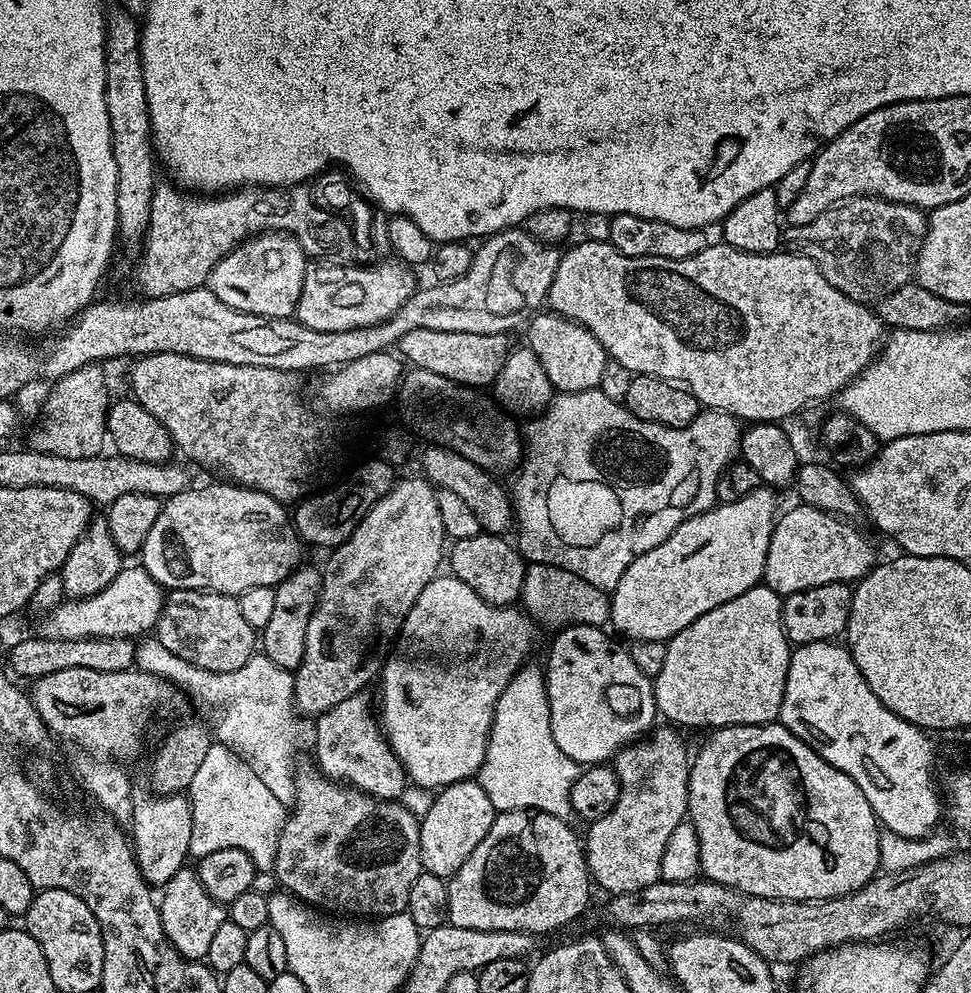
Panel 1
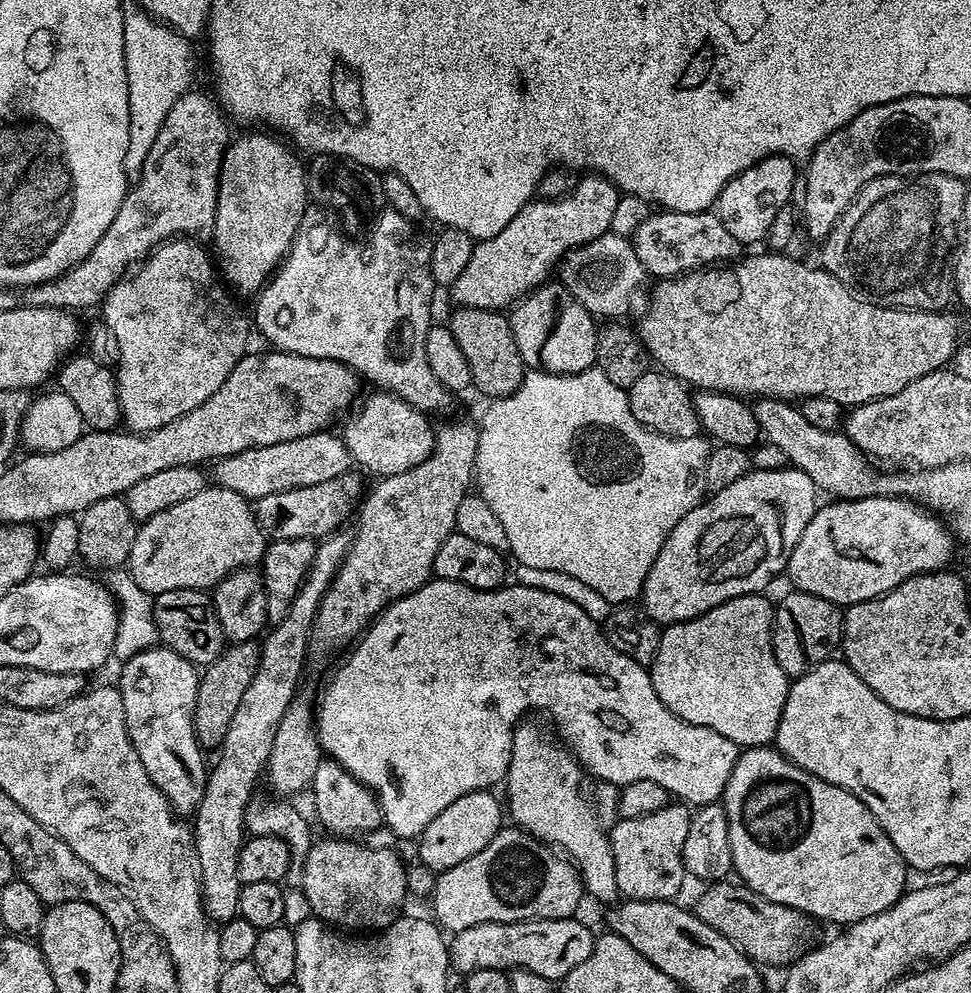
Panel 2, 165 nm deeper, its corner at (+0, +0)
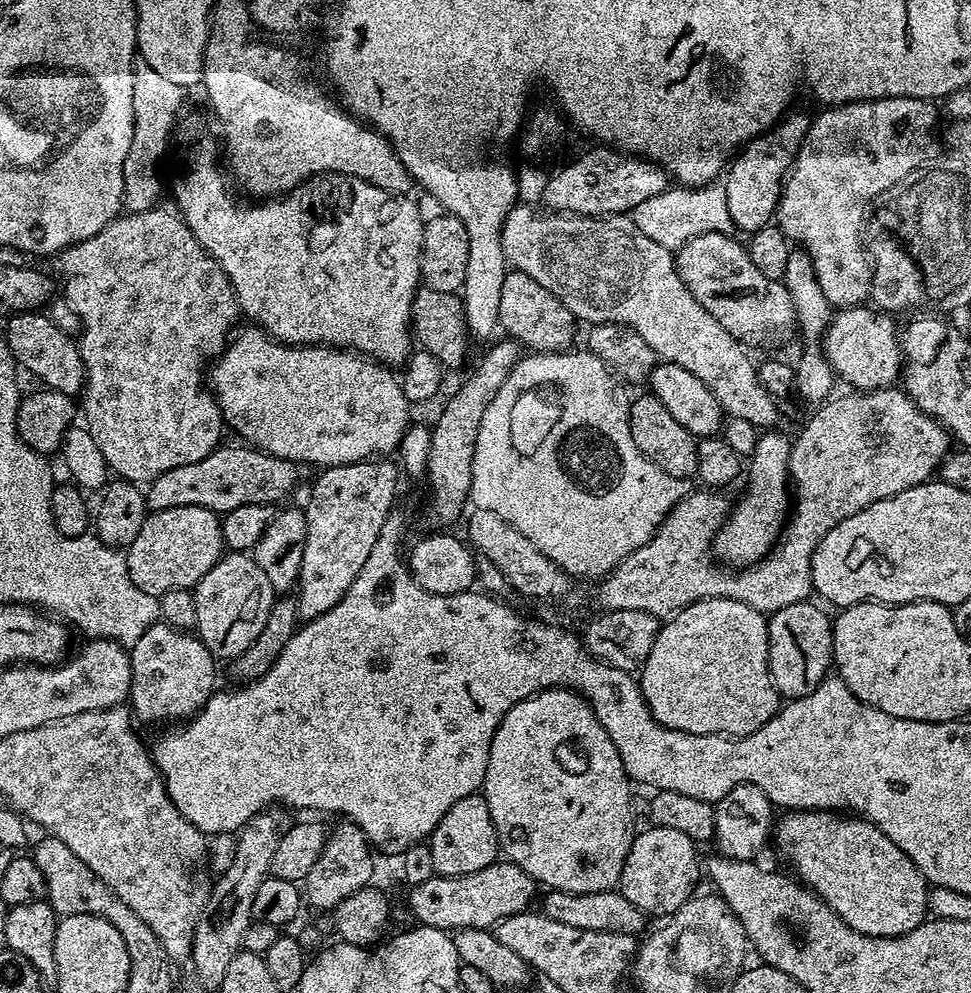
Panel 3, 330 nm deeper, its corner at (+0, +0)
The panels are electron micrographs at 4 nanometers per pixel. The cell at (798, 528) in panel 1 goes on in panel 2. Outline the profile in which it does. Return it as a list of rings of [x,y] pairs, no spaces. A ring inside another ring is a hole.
[[[867,496],[861,500],[837,499],[835,502],[828,503],[832,504],[826,505],[825,508],[824,505],[817,507],[814,518],[810,518],[806,530],[802,530],[802,538],[798,538],[798,546],[794,546],[794,550],[790,554],[786,576],[792,579],[791,587],[793,589],[806,594],[814,594],[818,598],[826,598],[830,603],[837,606],[847,606],[873,600],[890,590],[894,590],[894,586],[898,586],[910,578],[920,576],[924,572],[939,572],[951,565],[948,564],[952,560],[952,548],[954,549],[951,533],[937,515],[931,514],[926,508],[919,506],[915,500],[909,500],[903,496]]]

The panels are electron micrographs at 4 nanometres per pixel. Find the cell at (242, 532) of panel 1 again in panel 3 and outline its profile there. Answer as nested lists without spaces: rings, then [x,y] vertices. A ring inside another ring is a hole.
[[[178,506],[161,512],[149,511],[148,517],[142,522],[142,530],[138,530],[138,538],[126,549],[128,573],[138,586],[138,590],[146,590],[146,594],[161,597],[165,592],[179,588],[195,589],[196,583],[204,577],[225,555],[224,535],[220,525],[221,517],[202,506]]]

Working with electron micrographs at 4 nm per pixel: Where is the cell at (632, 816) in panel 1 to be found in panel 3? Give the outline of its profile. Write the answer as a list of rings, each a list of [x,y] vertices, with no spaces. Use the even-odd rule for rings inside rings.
[[[648,826],[645,832],[637,831],[628,846],[618,891],[626,898],[626,902],[634,902],[634,906],[638,906],[638,910],[644,913],[645,917],[667,918],[671,916],[697,891],[696,879],[702,876],[702,864],[699,859],[696,861],[696,848],[698,848],[697,841],[682,834],[682,830]]]

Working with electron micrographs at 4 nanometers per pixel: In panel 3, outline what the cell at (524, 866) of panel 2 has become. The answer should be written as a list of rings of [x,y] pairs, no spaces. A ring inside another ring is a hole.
[[[497,862],[474,874],[432,876],[430,882],[417,884],[409,891],[408,904],[416,915],[415,923],[426,928],[441,928],[447,933],[461,928],[491,929],[502,918],[525,911],[536,891],[538,885],[526,870],[511,862]]]

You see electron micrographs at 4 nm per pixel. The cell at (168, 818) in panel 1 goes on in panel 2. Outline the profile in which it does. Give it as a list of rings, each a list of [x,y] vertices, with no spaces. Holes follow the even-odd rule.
[[[163,646],[142,650],[123,661],[119,667],[118,687],[126,714],[130,742],[134,742],[134,750],[138,750],[138,758],[142,758],[142,766],[146,766],[146,774],[150,774],[150,782],[154,782],[154,786],[162,792],[172,811],[180,818],[191,817],[202,802],[202,794],[206,794],[206,782],[210,771],[209,765],[207,763],[204,765],[205,753],[196,740],[194,730],[194,704],[201,673],[197,665],[182,658],[182,654]]]

